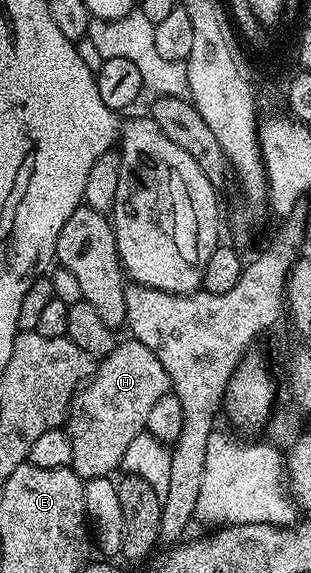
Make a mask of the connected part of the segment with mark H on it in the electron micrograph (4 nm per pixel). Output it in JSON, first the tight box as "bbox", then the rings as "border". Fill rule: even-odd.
{"bbox":[66,338,169,481],"border":[[[131,338],[121,339],[116,349],[99,361],[90,379],[77,391],[68,406],[66,431],[72,447],[72,471],[83,481],[99,476],[111,477],[112,471],[123,465],[126,446],[130,446],[130,442],[134,442],[134,438],[147,429],[147,418],[155,402],[169,392],[168,375],[166,370],[162,370],[162,362],[158,362],[158,358],[154,358],[154,354],[150,354],[142,342]]]}

